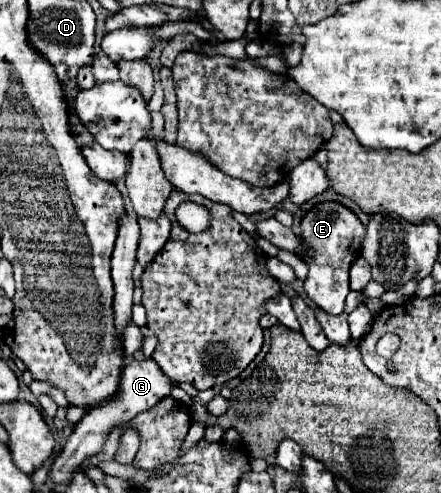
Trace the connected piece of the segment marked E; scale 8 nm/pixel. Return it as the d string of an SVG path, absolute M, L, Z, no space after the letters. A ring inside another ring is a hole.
M320 202L310 212L304 214L300 222L300 238L306 248L312 250L312 256L306 258L308 266L308 278L304 280L304 290L308 298L328 314L342 314L344 312L344 300L350 292L348 272L356 258L360 258L362 252L362 240L366 236L366 226L360 222L360 218L346 208L340 202Z

